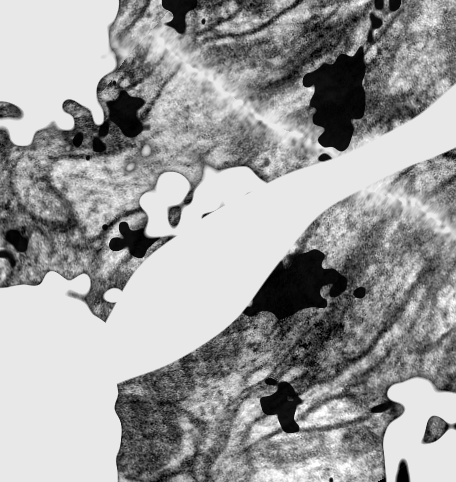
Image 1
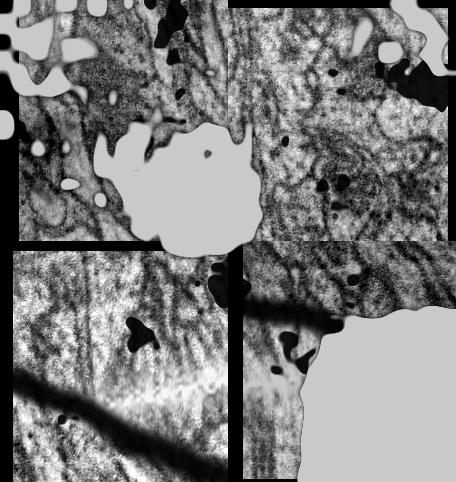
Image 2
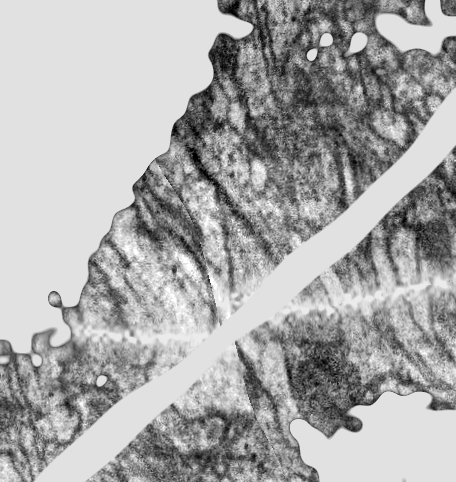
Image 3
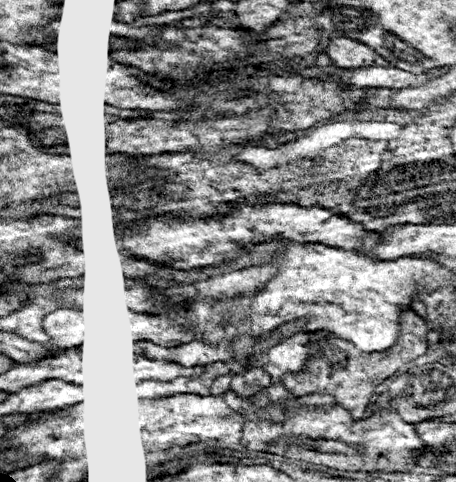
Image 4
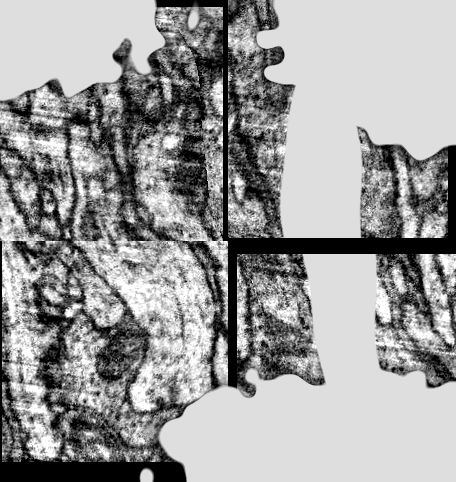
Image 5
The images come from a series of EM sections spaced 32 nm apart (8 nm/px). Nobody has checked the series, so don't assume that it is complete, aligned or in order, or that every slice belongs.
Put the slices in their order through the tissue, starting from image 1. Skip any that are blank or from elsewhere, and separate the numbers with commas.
1, 5, 3, 2, 4

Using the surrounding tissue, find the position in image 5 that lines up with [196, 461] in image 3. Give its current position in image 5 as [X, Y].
[142, 455]

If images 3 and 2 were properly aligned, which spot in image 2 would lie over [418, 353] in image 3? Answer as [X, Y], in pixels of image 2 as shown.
[211, 111]

